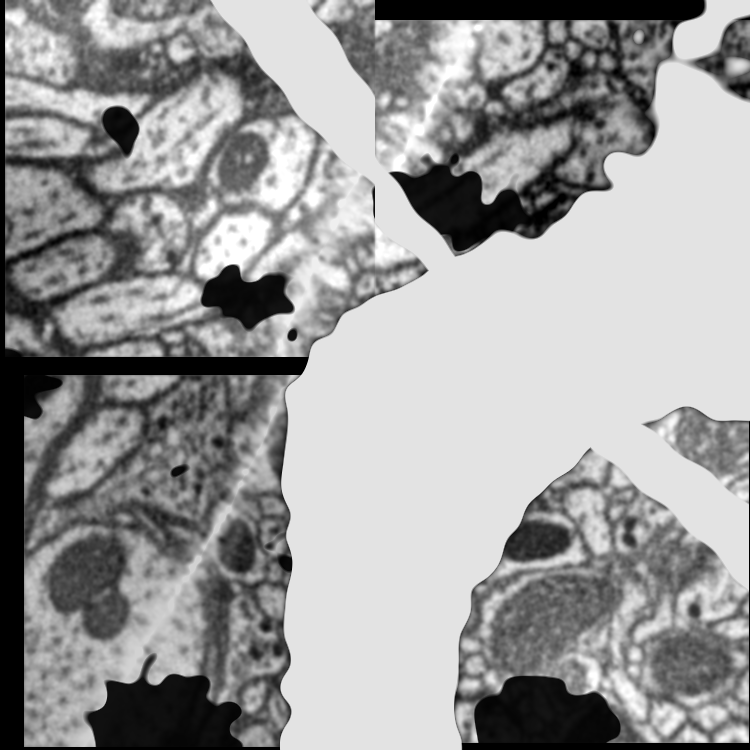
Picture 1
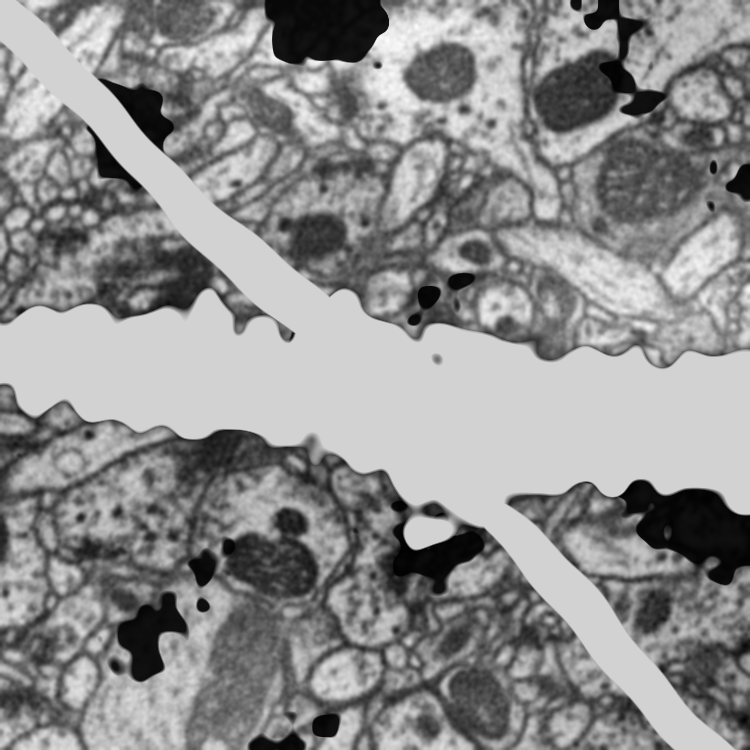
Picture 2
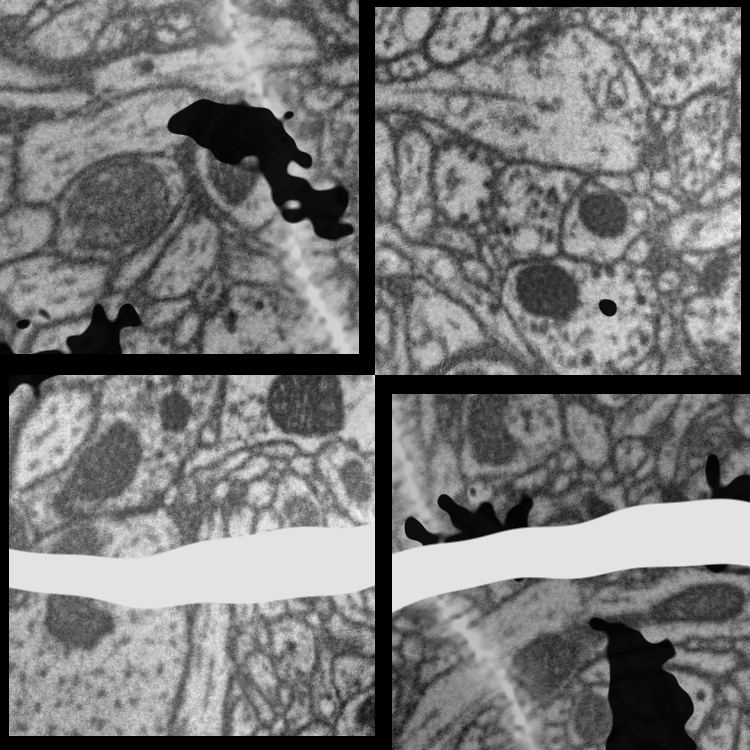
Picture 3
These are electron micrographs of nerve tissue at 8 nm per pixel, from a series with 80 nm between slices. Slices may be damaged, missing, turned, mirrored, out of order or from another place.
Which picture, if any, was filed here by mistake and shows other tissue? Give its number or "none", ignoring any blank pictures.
2

